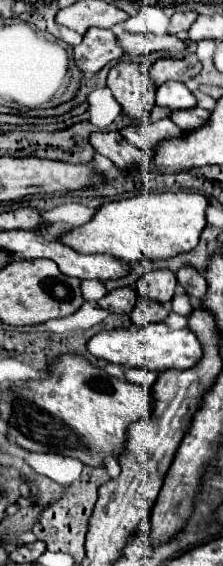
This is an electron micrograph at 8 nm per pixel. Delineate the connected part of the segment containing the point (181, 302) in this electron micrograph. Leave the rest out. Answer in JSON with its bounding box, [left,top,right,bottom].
[172,290,194,316]

